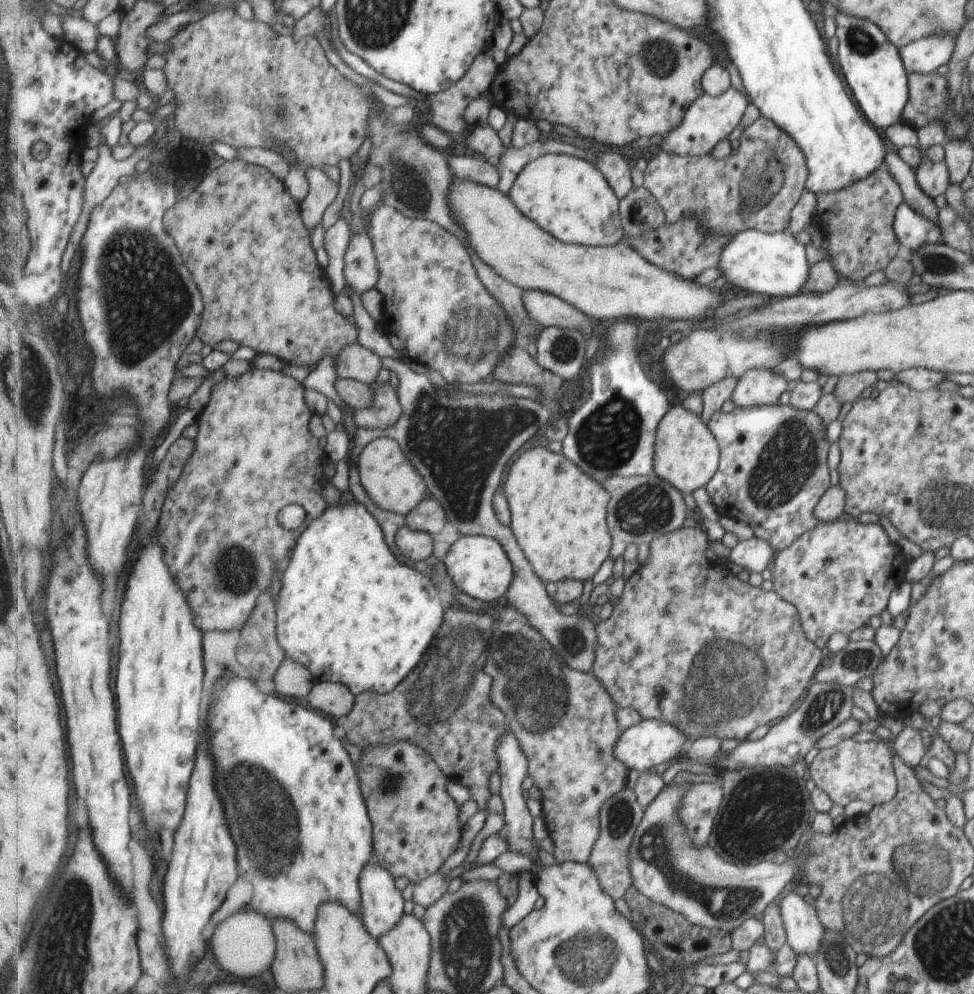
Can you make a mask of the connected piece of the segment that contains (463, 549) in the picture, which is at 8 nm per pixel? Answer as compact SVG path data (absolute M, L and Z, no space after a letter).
M461 535L451 545L444 563L457 590L482 602L483 609L497 611L497 600L503 598L503 595L507 596L515 578L512 561L501 542L484 535Z

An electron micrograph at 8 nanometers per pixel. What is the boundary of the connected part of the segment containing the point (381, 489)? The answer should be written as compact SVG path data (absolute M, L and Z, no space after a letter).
M391 437L371 441L358 456L360 481L372 501L383 510L407 516L421 501L430 496L429 486L416 466L404 453L402 446Z

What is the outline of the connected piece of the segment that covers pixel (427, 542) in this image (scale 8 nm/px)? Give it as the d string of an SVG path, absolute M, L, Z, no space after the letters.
M404 524L396 534L396 543L402 554L411 561L427 560L433 555L433 536L430 533L413 530Z

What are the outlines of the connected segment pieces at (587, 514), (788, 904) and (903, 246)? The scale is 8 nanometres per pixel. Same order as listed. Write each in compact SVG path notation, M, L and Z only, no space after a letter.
M540 445L521 452L509 468L511 470L507 472L501 489L509 502L511 528L537 576L545 584L592 580L612 554L612 535L608 524L611 494L601 483L585 474L571 458L551 452L549 446Z
M788 889L776 901L786 935L786 944L796 956L814 957L821 946L824 927L819 923L813 906L806 904L799 893Z
M907 203L897 206L895 217L893 218L892 230L899 240L900 249L905 252L915 252L918 246L925 244L942 244L941 230L938 222L929 222L917 210L913 210Z

